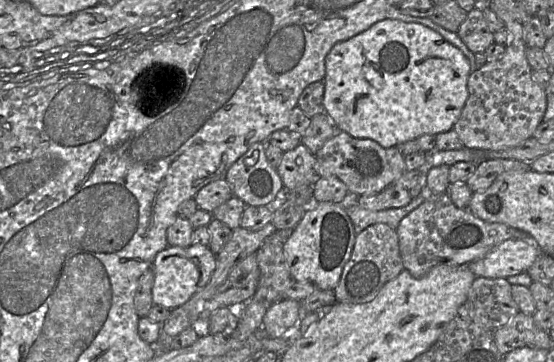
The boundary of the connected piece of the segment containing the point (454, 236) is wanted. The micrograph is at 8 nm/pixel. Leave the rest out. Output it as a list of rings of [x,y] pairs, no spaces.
[[[447,191],[440,194],[428,193],[427,199],[400,221],[396,232],[404,269],[415,278],[426,275],[440,264],[468,265],[505,240],[520,239],[534,243],[534,239],[523,230],[484,221],[467,208],[457,207]]]

